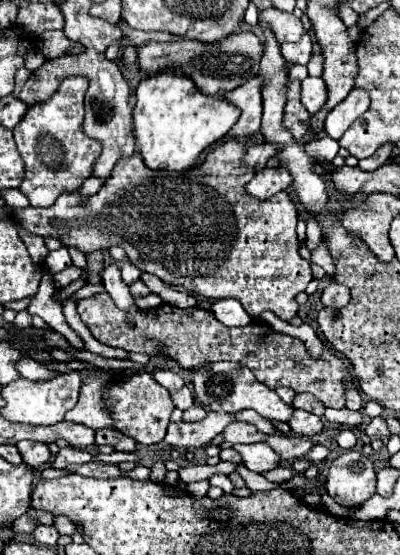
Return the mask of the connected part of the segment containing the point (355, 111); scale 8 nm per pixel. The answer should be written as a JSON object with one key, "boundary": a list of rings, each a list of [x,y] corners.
{"boundary":[[[352,89],[348,93],[348,99],[344,99],[334,111],[332,115],[326,117],[326,135],[332,139],[340,139],[344,135],[344,131],[354,123],[356,117],[360,117],[370,105],[370,99],[364,91],[360,89]]]}

